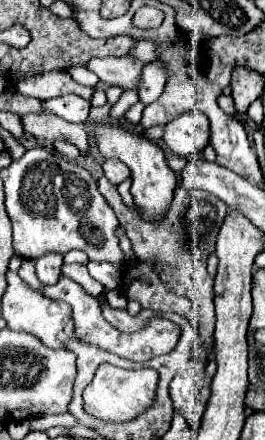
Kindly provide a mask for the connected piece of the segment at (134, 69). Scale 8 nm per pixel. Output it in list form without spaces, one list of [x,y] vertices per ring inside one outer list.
[[[126,54],[122,58],[92,58],[86,68],[96,72],[100,76],[100,82],[108,86],[116,84],[122,88],[138,90],[144,62]]]

